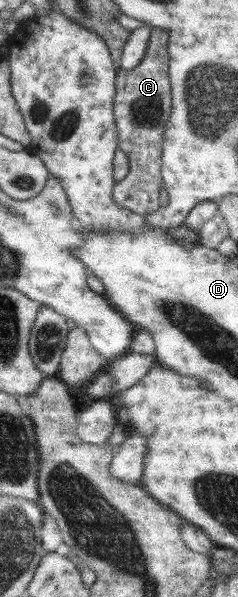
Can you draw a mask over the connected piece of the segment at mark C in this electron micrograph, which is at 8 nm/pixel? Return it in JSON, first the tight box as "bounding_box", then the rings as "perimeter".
{"bounding_box":[113,28,172,214],"perimeter":[[[153,28],[145,56],[131,70],[116,69],[116,93],[113,112],[117,128],[118,148],[127,155],[129,174],[113,188],[113,198],[137,214],[155,212],[160,206],[160,192],[164,189],[161,178],[162,145],[165,123],[171,115],[172,96],[168,75],[168,30]]]}

